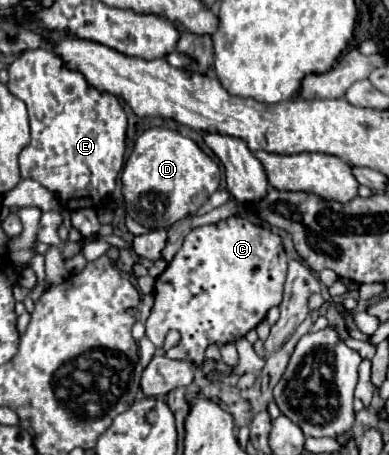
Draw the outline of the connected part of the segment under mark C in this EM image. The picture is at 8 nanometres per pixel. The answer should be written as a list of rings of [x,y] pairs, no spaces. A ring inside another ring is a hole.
[[[228,219],[228,223],[216,223],[216,225],[208,225],[208,227],[196,227],[188,233],[188,237],[184,239],[184,245],[180,247],[180,251],[174,255],[174,259],[168,263],[166,271],[156,279],[156,285],[154,285],[154,307],[150,311],[150,317],[146,321],[146,337],[154,343],[156,349],[160,349],[164,345],[164,337],[170,329],[176,329],[180,331],[182,339],[176,347],[172,347],[166,357],[170,359],[178,359],[178,361],[190,361],[194,363],[198,369],[204,367],[204,361],[206,361],[206,347],[216,343],[216,345],[226,345],[226,343],[234,343],[238,339],[242,339],[250,329],[254,329],[260,321],[266,319],[268,311],[272,307],[278,307],[282,303],[282,297],[284,297],[284,281],[286,281],[286,269],[288,269],[288,257],[286,257],[286,251],[284,251],[284,243],[282,243],[282,237],[278,233],[274,233],[272,229],[260,225],[260,223],[254,223],[250,219]]]

